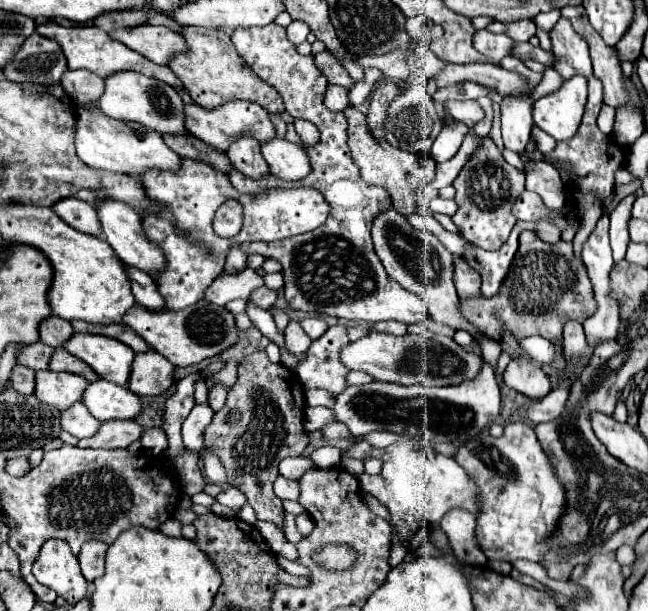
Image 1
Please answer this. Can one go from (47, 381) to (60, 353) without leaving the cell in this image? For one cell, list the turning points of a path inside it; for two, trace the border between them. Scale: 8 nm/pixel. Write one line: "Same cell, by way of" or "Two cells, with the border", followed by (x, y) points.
Two cells, with the border (48, 369), (52, 370), (53, 372), (66, 372), (69, 374), (78, 374), (79, 376), (86, 378), (90, 383)

